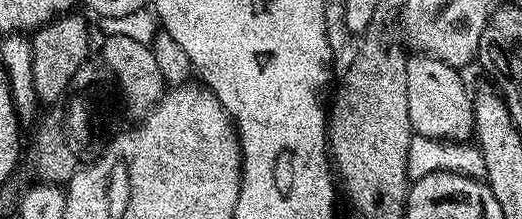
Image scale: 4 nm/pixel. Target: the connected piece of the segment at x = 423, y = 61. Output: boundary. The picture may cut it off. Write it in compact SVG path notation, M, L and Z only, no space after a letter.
M411 54L405 70L405 94L409 98L409 122L414 135L448 142L472 139L475 119L471 109L472 93L463 85L460 69L449 66L435 56Z

